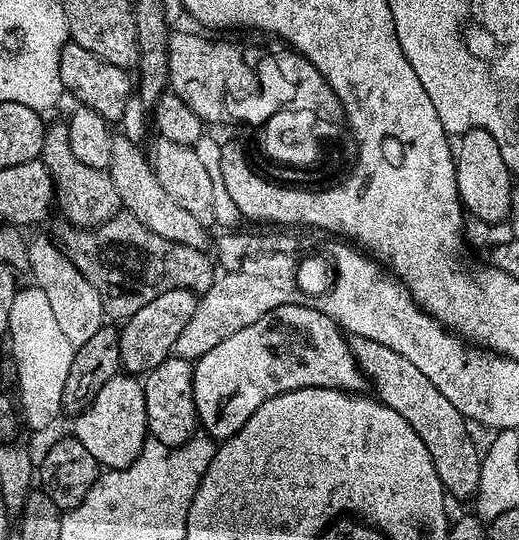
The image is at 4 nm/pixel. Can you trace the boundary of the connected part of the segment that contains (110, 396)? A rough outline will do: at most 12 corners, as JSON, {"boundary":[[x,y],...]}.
{"boundary":[[114,375],[73,438],[123,471],[148,437],[142,383]]}

